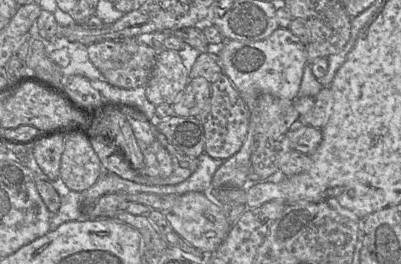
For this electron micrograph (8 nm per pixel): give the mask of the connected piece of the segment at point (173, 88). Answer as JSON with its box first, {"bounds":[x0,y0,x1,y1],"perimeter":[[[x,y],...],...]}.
{"bounds":[145,51,189,105],"perimeter":[[[160,51],[145,85],[146,96],[155,105],[172,105],[189,81],[189,70],[182,63],[178,51]]]}

